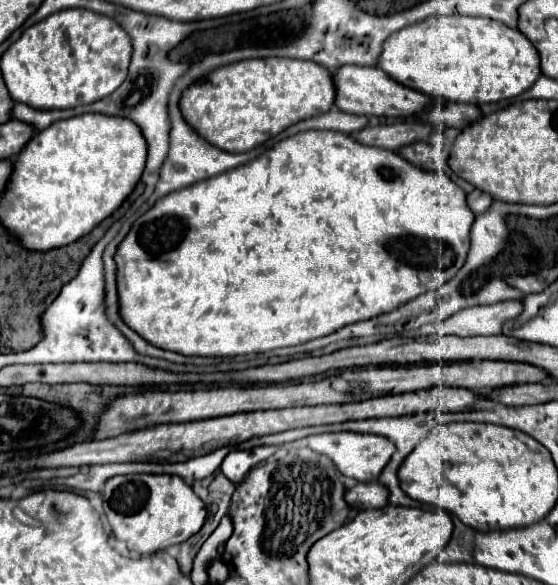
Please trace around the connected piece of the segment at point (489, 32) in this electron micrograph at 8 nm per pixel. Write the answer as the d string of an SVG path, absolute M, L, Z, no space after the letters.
M430 16L422 22L406 26L404 30L392 34L384 42L378 66L390 74L396 82L420 90L428 96L446 98L448 102L468 102L468 104L488 104L506 98L514 98L526 92L542 74L540 56L534 44L516 28L504 26L492 18L474 16Z

